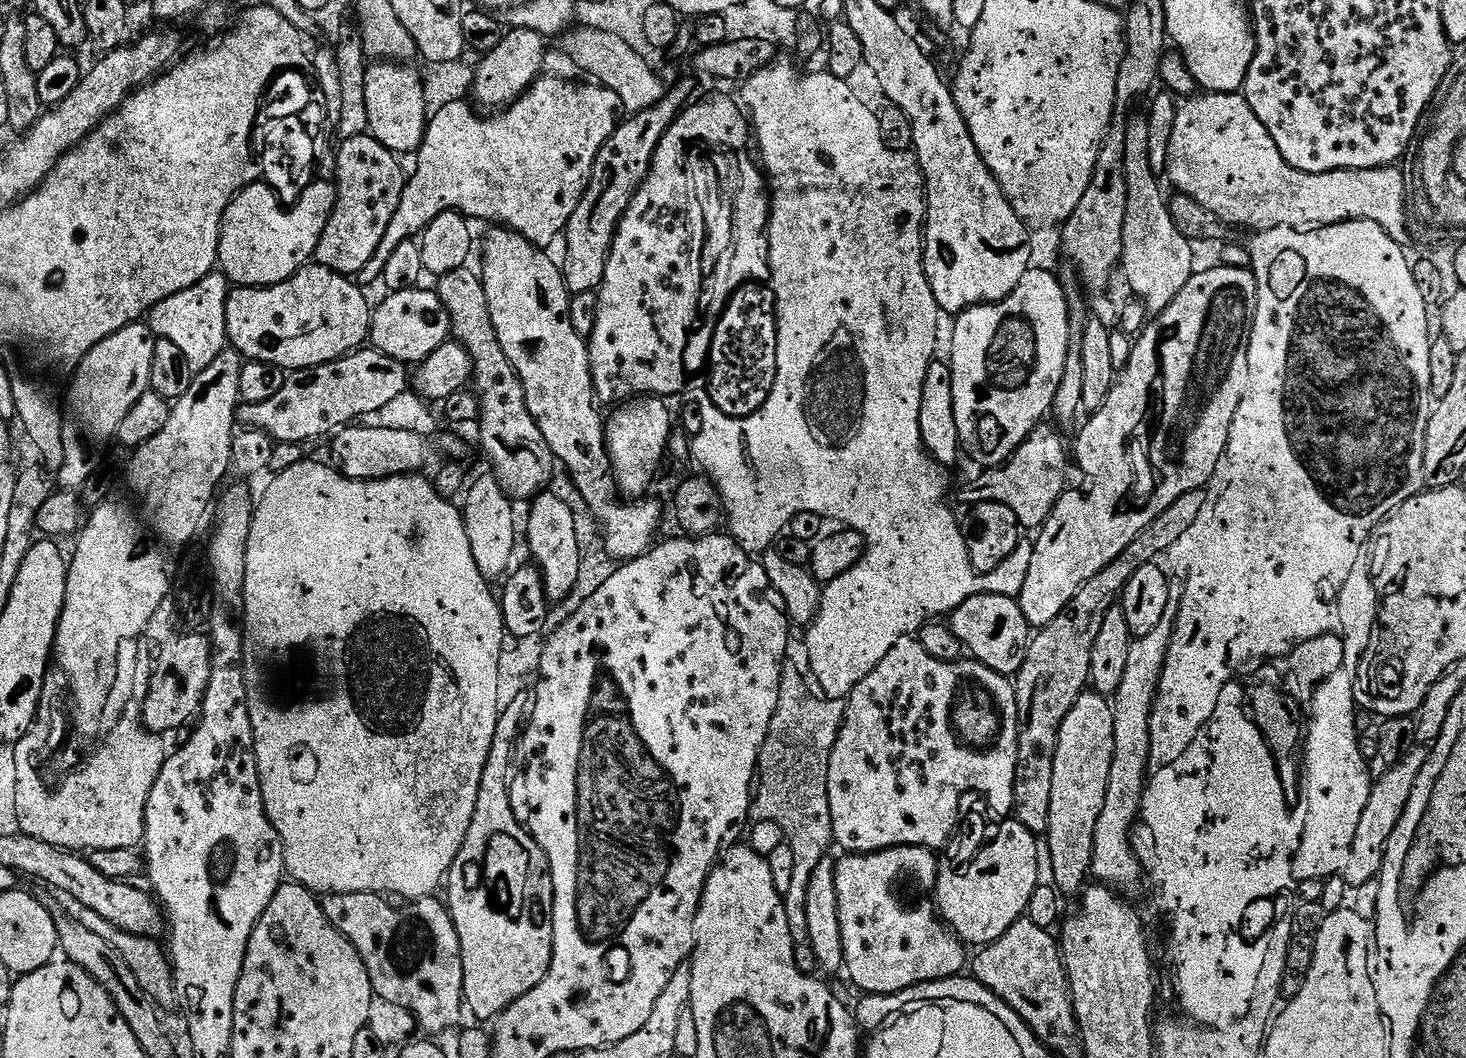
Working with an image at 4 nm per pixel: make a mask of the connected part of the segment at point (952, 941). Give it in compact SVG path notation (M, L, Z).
M903 844L901 848L887 848L881 852L844 854L836 860L844 968L849 978L861 988L861 993L893 996L920 984L959 977L963 968L965 971L970 960L964 953L966 945L938 915L934 893L940 864L936 856L933 849Z

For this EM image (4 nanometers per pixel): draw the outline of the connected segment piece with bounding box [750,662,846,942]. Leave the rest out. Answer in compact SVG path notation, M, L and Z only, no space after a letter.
M785 663L784 676L780 680L778 710L770 722L770 730L760 751L758 787L752 798L750 813L753 821L778 822L784 831L786 843L794 850L794 878L783 898L790 934L797 942L808 939L806 894L810 878L814 870L818 870L818 864L829 855L828 847L831 849L834 844L828 775L830 754L844 725L846 707L844 700L830 700L817 694L802 668L801 672L798 665Z

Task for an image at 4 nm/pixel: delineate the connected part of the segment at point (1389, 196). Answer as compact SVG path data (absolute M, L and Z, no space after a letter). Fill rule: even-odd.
M1234 92L1196 94L1191 98L1185 99L1183 103L1177 107L1172 144L1168 147L1168 167L1170 169L1170 177L1172 176L1172 184L1176 187L1175 191L1179 193L1179 195L1194 198L1194 202L1198 202L1198 206L1202 206L1207 212L1214 214L1221 222L1228 226L1237 224L1240 228L1252 228L1251 231L1257 233L1265 232L1271 228L1299 228L1304 230L1309 226L1340 224L1344 220L1369 220L1370 222L1378 222L1378 226L1382 226L1382 230L1386 230L1386 234L1390 234L1390 238L1394 238L1395 240L1404 242L1407 241L1407 236L1410 236L1408 216L1404 212L1406 176L1401 169L1399 172L1399 167L1389 166L1386 168L1367 168L1366 170L1324 172L1320 176L1318 174L1310 174L1309 172L1299 172L1296 168L1292 168L1288 165L1286 158L1282 158L1278 146L1274 146L1274 138L1270 138L1266 126L1262 126L1262 122L1258 122L1254 110L1250 110L1250 106L1244 101L1243 95Z

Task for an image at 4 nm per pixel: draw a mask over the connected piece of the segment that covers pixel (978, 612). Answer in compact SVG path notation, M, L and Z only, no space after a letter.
M980 593L966 598L962 606L950 613L950 626L964 643L964 651L971 659L1009 678L1020 672L1029 652L1032 627L1015 597Z

